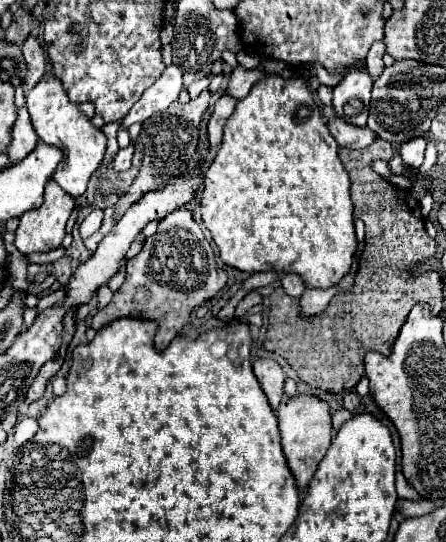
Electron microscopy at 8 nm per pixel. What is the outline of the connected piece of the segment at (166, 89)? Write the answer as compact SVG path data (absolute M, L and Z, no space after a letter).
M175 65L165 67L163 75L143 93L143 97L123 117L121 127L131 127L133 123L145 121L151 115L165 111L173 101L177 101L181 89L183 89L183 79L179 67Z

